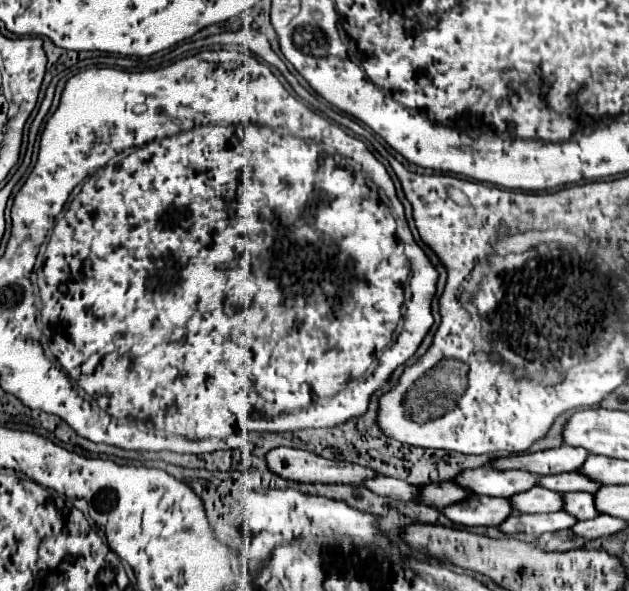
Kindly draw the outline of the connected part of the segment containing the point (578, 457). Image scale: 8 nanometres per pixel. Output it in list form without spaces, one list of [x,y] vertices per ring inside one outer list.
[[[562,445],[548,451],[502,457],[494,461],[492,465],[502,467],[502,469],[524,469],[536,475],[554,475],[554,473],[564,473],[564,471],[578,471],[586,457],[588,457],[588,451],[582,451],[582,447]]]

